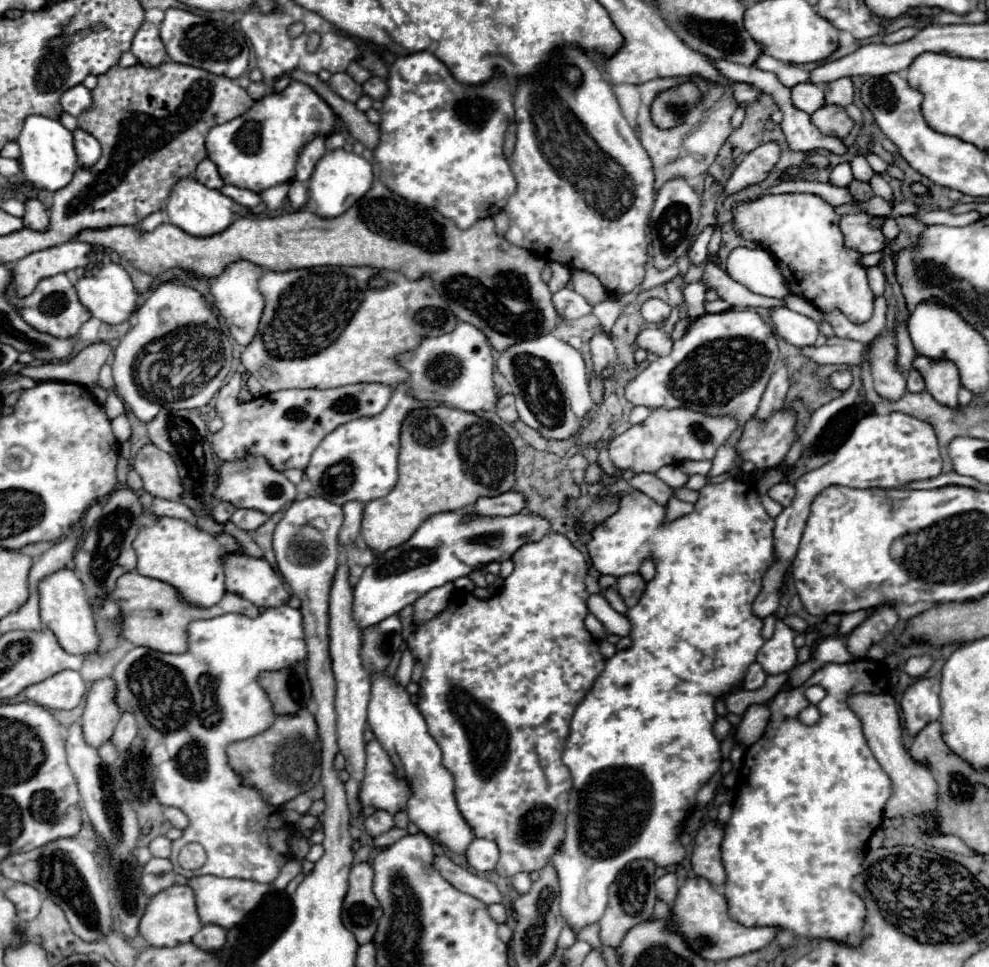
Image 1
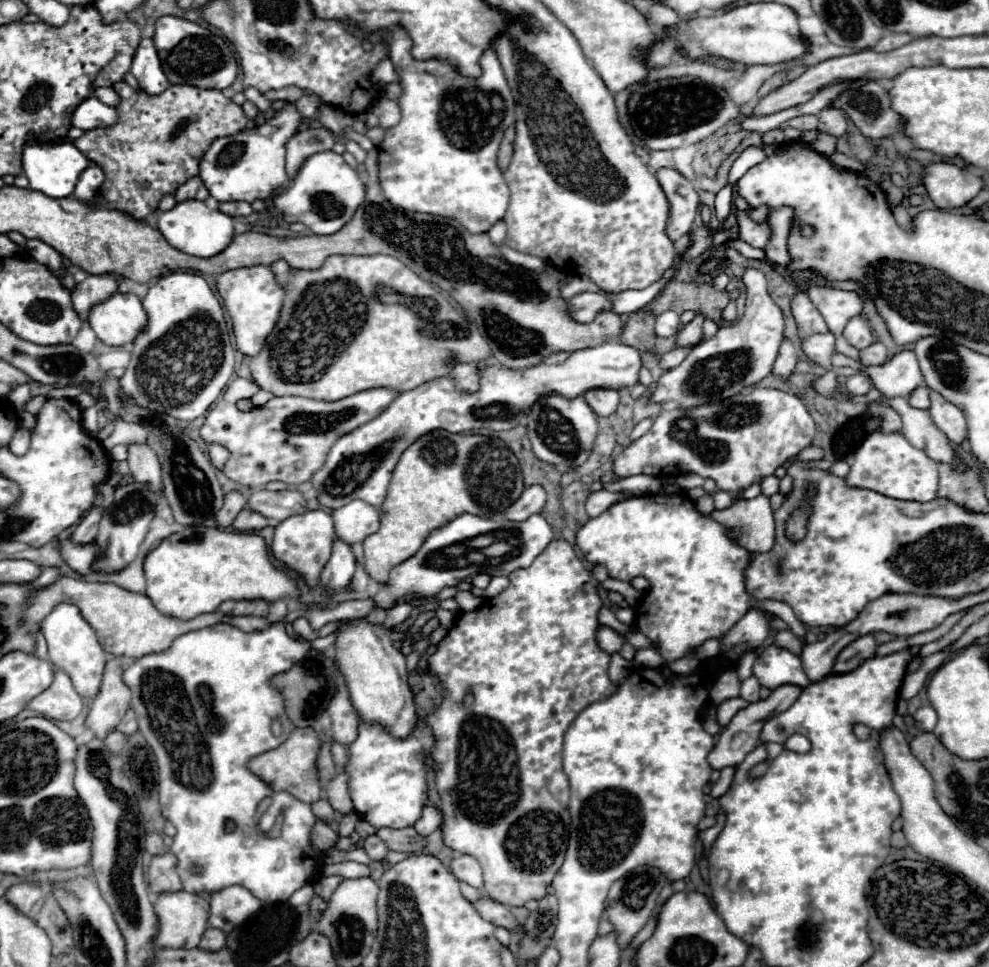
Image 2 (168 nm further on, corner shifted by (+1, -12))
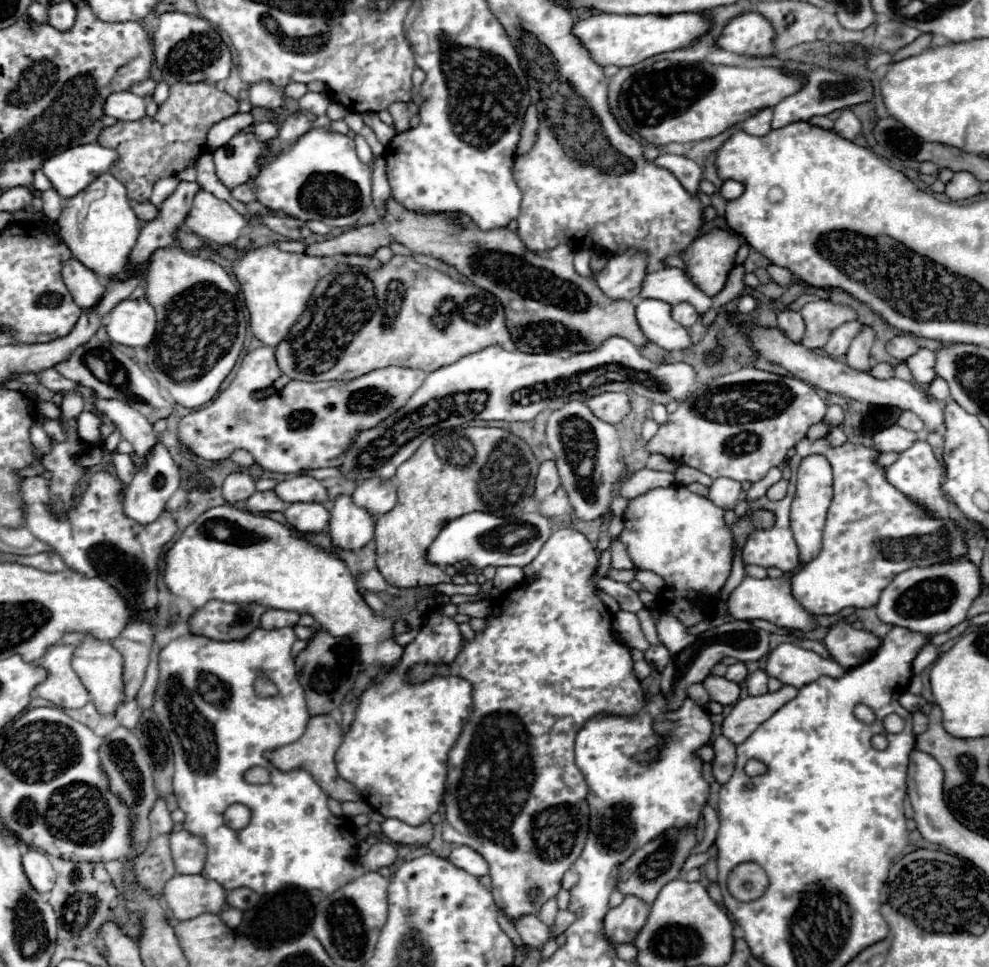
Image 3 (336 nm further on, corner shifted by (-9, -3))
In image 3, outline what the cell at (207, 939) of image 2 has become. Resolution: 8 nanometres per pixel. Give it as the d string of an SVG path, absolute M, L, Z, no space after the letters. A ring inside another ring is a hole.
M226 909L220 913L220 919L226 923L226 927L238 927L242 921L242 913L238 909Z

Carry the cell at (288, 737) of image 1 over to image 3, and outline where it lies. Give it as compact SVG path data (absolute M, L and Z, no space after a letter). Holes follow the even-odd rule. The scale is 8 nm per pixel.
M318 715L308 721L308 727L298 741L278 747L274 751L268 751L266 759L270 759L270 763L274 763L274 767L278 767L280 771L294 771L294 769L310 771L310 775L322 787L322 791L326 791L336 801L358 801L362 799L362 793L352 783L346 783L346 779L338 777L338 771L334 767L334 755L340 743L342 743L340 725L330 715Z

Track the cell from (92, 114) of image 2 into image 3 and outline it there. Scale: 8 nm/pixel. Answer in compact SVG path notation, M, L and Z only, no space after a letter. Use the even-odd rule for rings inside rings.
M120 91L120 93L112 93L106 99L106 107L104 107L106 115L112 115L116 119L122 121L138 121L146 115L144 109L144 99L130 93L130 91Z

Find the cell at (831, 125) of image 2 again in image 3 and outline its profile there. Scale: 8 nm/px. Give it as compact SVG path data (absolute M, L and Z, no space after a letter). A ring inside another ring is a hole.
M848 109L848 111L842 111L840 113L840 117L836 119L836 123L834 123L834 131L840 135L840 137L844 137L844 139L856 139L856 135L860 133L860 121L858 121L858 117Z

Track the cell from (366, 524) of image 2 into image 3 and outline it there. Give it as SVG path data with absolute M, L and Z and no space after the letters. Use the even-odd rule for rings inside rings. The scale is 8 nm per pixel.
M368 479L356 487L352 499L358 503L358 507L366 507L366 511L372 515L384 515L396 505L396 483L392 479Z

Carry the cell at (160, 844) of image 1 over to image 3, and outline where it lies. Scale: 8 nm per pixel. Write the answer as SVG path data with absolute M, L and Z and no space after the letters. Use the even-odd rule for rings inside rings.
M158 799L158 801L156 801L156 807L154 807L152 813L150 813L150 823L152 823L152 831L158 833L158 835L168 835L168 833L172 833L174 821L170 819L170 811L166 809L164 799Z

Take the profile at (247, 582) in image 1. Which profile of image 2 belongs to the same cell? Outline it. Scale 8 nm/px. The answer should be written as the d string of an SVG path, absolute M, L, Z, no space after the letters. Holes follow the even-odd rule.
M230 600L218 606L220 614L232 614L232 616L266 616L270 604L264 600Z

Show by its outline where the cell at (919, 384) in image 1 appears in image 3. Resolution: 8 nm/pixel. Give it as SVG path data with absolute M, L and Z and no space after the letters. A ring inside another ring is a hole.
M936 377L930 385L928 385L928 395L938 399L938 401L948 401L950 399L950 391L946 387L946 381L942 377Z

